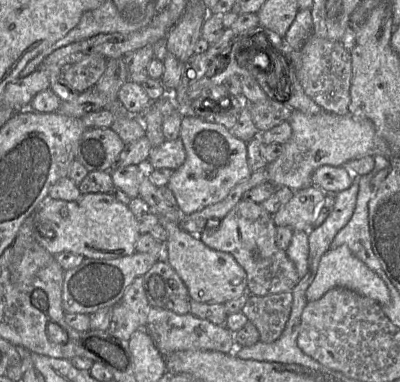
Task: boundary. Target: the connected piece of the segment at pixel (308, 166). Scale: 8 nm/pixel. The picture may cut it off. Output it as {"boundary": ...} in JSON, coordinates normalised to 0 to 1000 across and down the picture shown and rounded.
{"boundary":[[[730,288],[720,319],[730,353],[710,377],[708,401],[665,440],[670,471],[688,492],[720,490],[740,503],[778,490],[780,455],[805,435],[853,437],[870,421],[935,408],[938,332],[920,312],[818,291],[768,301]]]}

